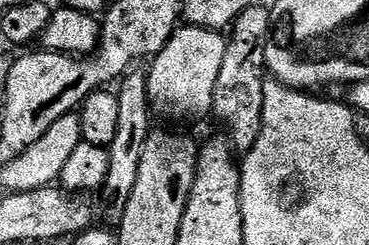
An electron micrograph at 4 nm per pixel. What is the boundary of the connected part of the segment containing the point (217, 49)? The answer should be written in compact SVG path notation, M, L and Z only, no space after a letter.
M179 26L162 52L153 56L149 64L151 67L148 67L146 84L153 114L163 115L166 119L202 119L205 115L209 116L214 110L216 77L220 77L220 65L224 65L227 42L227 36L221 31Z

